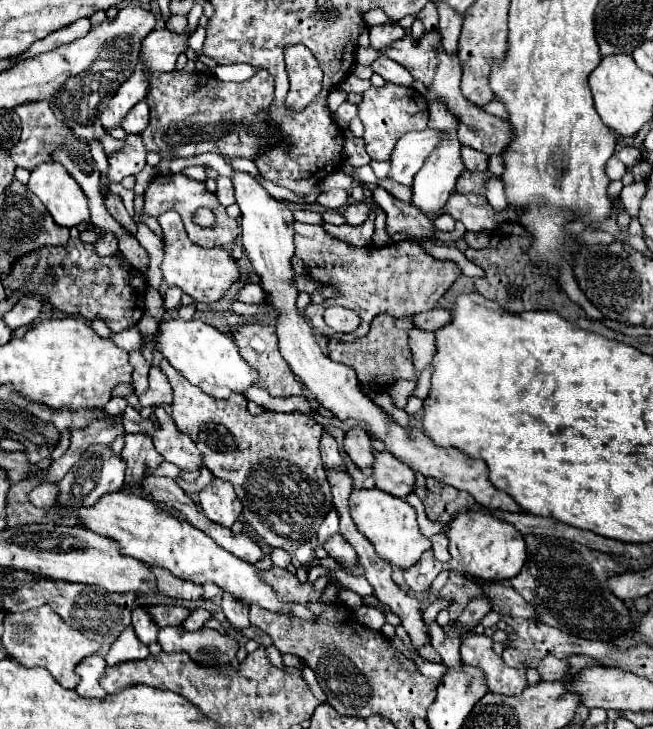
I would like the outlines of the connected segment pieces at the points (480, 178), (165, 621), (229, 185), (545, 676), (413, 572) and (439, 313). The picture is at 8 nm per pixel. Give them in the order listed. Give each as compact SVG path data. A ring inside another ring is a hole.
M465 170L457 180L457 192L461 194L479 194L485 196L487 180L493 178L491 172L469 172Z
M147 606L147 612L159 628L181 626L181 622L189 616L189 610L183 606Z
M219 176L217 178L217 192L215 192L217 200L223 204L223 206L231 206L235 202L235 196L233 196L233 182L225 176Z
M547 656L539 662L537 672L541 676L541 680L559 680L567 670L565 660L555 660L553 656Z
M429 550L419 558L419 562L415 566L405 570L405 582L409 588L425 592L431 586L431 582L437 578L437 574L445 568L447 568L447 564L435 560L433 552Z
M433 308L433 310L427 310L427 312L421 312L421 314L415 314L411 316L413 318L413 324L421 330L437 330L445 324L449 324L451 320L451 314L449 310L443 310L443 308Z

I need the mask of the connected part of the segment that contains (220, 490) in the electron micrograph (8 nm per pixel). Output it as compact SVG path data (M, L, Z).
M219 478L209 488L205 488L199 496L201 496L203 514L211 522L217 522L225 528L231 528L243 512L243 504L235 496L235 490L231 488L231 484Z

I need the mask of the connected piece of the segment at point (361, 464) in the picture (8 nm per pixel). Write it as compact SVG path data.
M359 426L351 428L345 434L343 448L345 448L347 456L357 464L357 468L369 468L369 466L373 466L375 456L373 456L371 438L369 438L369 434L363 428L359 428Z

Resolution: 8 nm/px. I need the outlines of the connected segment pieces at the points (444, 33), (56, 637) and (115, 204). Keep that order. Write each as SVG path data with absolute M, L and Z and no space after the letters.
M437 4L439 10L439 32L441 32L441 44L445 48L445 52L449 56L457 54L457 40L459 40L459 32L461 32L461 16L457 16L457 12L453 12L449 6L445 4Z
M41 606L27 612L7 612L3 620L1 640L11 658L19 660L27 668L33 666L47 668L63 688L75 688L79 684L79 676L75 674L77 664L83 658L101 652L101 644L95 644L95 640L89 640L79 630L71 628L49 606Z
M109 194L109 196L107 196L107 200L105 200L105 206L107 206L109 214L111 214L117 222L121 222L127 230L131 230L131 234L133 234L133 236L137 234L137 224L133 222L133 218L129 216L129 212L125 210L123 200L121 200L121 196L119 196L119 194Z

